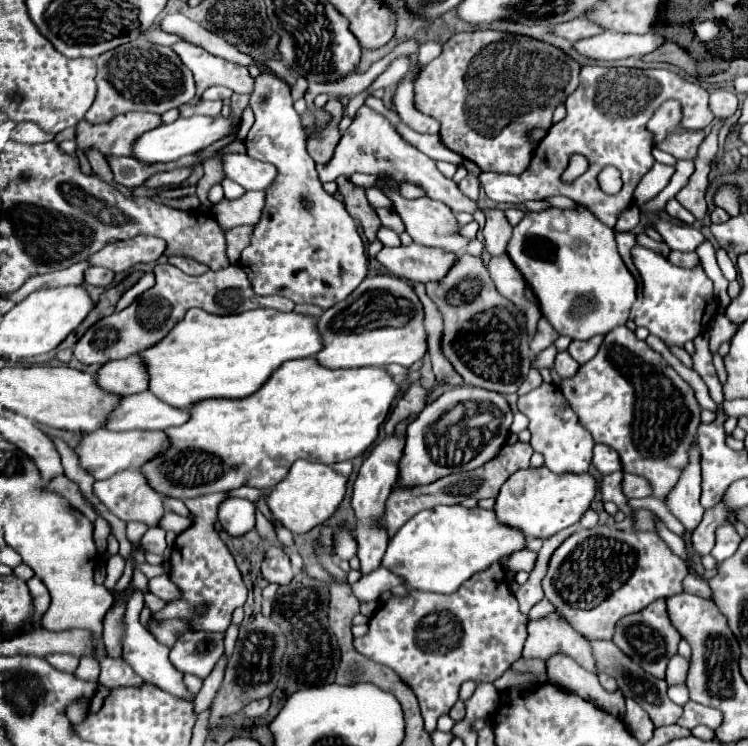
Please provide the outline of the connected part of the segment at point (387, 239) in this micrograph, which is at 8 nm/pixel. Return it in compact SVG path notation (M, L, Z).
M380 228L380 230L378 230L378 240L380 240L384 246L398 246L398 244L400 244L398 234L392 232L390 228Z

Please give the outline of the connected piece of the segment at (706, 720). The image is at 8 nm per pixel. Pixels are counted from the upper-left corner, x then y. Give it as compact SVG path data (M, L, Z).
M692 700L684 706L684 714L678 720L678 724L688 728L688 730L698 726L698 724L706 724L710 728L718 728L720 722L722 722L722 712L718 712L714 708L708 708L708 706L702 706L702 704L696 704Z

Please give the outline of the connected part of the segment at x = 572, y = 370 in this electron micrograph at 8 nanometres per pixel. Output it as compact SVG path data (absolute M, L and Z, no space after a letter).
M558 352L556 354L556 362L554 362L554 370L558 372L558 376L562 380L572 378L578 372L578 362L574 362L568 352Z

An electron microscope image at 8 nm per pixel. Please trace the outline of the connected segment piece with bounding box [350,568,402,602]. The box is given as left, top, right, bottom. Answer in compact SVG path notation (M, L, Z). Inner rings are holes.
M378 568L362 576L350 588L352 588L352 594L358 598L358 602L374 602L380 598L382 592L388 592L400 584L402 580L398 580L398 576L392 576L390 572L386 572L386 568Z

